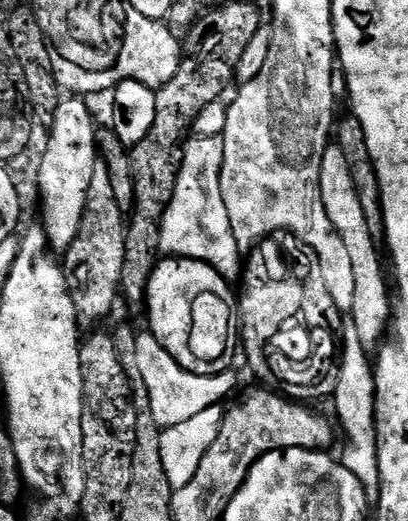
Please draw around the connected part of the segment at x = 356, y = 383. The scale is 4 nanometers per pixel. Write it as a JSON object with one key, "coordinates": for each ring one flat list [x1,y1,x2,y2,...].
{"coordinates":[[352,324,342,325,341,341,343,353,335,401,345,438,349,441,349,451,343,455,343,461,347,469,365,485,366,491,377,492,381,489,381,472,377,446,377,385,373,379,375,366]]}

